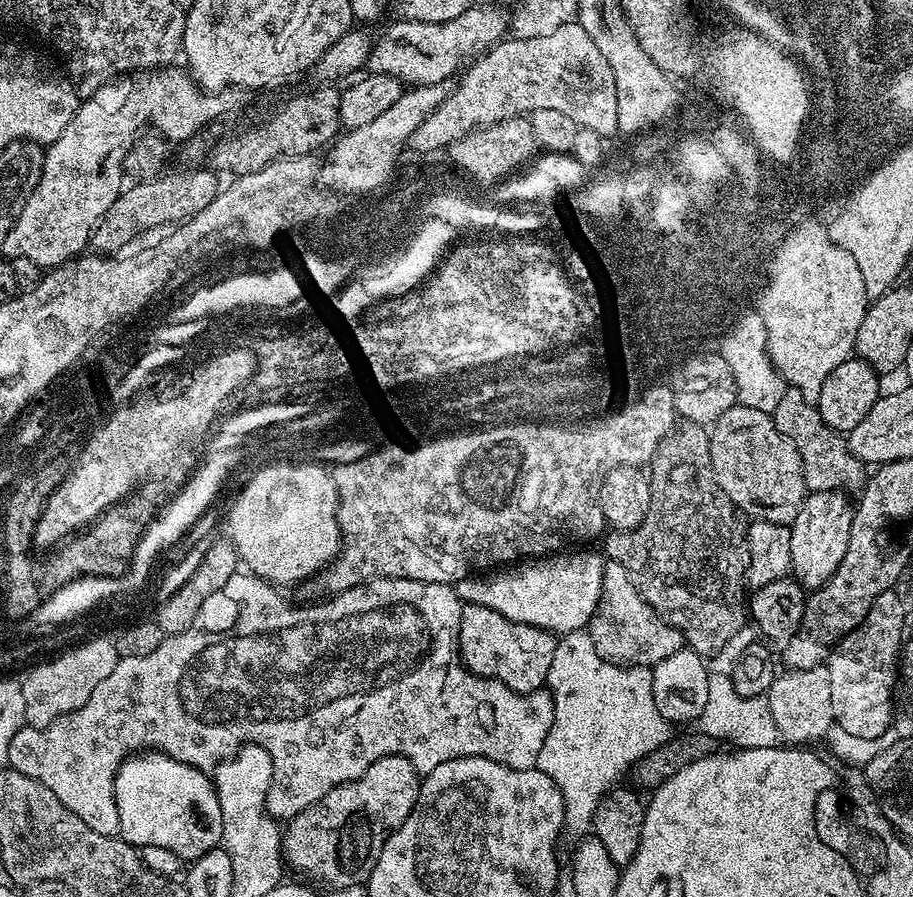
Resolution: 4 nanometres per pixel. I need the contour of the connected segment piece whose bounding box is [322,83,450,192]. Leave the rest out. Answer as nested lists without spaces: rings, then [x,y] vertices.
[[[447,83],[425,84],[409,87],[374,122],[367,126],[349,128],[337,135],[334,143],[327,149],[328,157],[322,160],[322,176],[329,180],[340,192],[372,192],[380,188],[392,176],[396,163],[401,163],[402,153],[407,149],[414,130],[435,108],[448,97],[450,88]]]

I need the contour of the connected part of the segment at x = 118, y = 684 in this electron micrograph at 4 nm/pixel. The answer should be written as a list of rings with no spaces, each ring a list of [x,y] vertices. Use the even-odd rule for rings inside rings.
[[[376,580],[376,586],[373,589],[373,598],[379,598],[382,600],[382,594],[386,596],[388,594],[388,598],[386,600],[390,600],[390,602],[396,602],[396,606],[392,606],[386,614],[354,614],[355,617],[358,616],[392,616],[392,622],[362,622],[368,630],[372,630],[372,634],[378,638],[378,654],[364,654],[364,656],[355,656],[350,657],[349,659],[345,660],[338,660],[338,664],[334,666],[334,670],[330,670],[330,678],[326,678],[328,676],[328,672],[326,670],[320,670],[320,700],[316,700],[316,696],[312,696],[312,700],[288,700],[288,710],[276,710],[276,720],[244,720],[244,716],[240,716],[240,714],[236,714],[236,712],[218,712],[218,708],[216,710],[212,710],[212,706],[210,706],[210,712],[208,712],[208,704],[206,704],[206,700],[200,700],[200,704],[196,704],[196,709],[198,712],[192,712],[192,716],[188,716],[188,712],[184,712],[184,708],[180,708],[180,692],[184,692],[184,688],[180,688],[180,684],[184,684],[184,680],[188,680],[187,677],[180,676],[180,672],[184,672],[184,648],[188,648],[188,640],[180,640],[180,644],[176,644],[176,652],[180,652],[180,656],[176,656],[176,664],[172,664],[172,676],[160,676],[160,652],[158,650],[151,651],[150,654],[147,654],[145,657],[126,657],[124,659],[117,659],[116,665],[114,666],[114,670],[110,670],[110,674],[107,678],[102,678],[102,682],[98,682],[98,686],[94,686],[94,694],[90,694],[90,698],[86,698],[86,702],[82,705],[81,708],[78,710],[74,710],[70,714],[66,714],[65,716],[60,716],[56,719],[53,724],[48,725],[47,728],[30,728],[30,727],[22,727],[18,730],[18,734],[14,734],[14,738],[10,742],[10,750],[8,751],[8,762],[7,767],[13,768],[14,770],[18,770],[22,774],[26,774],[30,778],[34,778],[38,782],[42,782],[42,786],[46,786],[50,790],[54,790],[54,794],[58,794],[58,802],[62,802],[62,806],[66,806],[66,810],[70,810],[74,814],[78,814],[78,818],[82,818],[82,822],[86,822],[86,826],[90,826],[90,830],[98,830],[98,834],[102,834],[103,836],[116,836],[120,823],[118,822],[118,806],[116,805],[116,795],[114,794],[114,782],[116,781],[116,775],[118,774],[118,770],[120,769],[120,765],[124,763],[125,760],[129,759],[133,754],[140,754],[143,753],[145,750],[151,750],[154,752],[163,752],[165,756],[169,756],[170,758],[174,758],[178,762],[182,762],[183,764],[189,764],[190,766],[194,766],[195,768],[199,768],[201,770],[212,770],[215,769],[216,765],[220,763],[222,760],[228,760],[232,755],[237,752],[238,749],[243,748],[246,744],[257,744],[262,748],[262,750],[266,750],[266,754],[270,754],[270,762],[272,763],[272,781],[270,782],[270,790],[266,794],[266,810],[268,813],[276,819],[278,822],[287,822],[292,819],[293,816],[298,815],[302,810],[306,810],[312,804],[319,804],[323,801],[324,796],[326,794],[330,794],[330,790],[334,790],[336,785],[338,784],[349,784],[351,780],[356,780],[362,774],[366,774],[366,770],[370,770],[370,766],[374,766],[374,762],[378,762],[378,758],[386,758],[387,756],[404,756],[407,760],[412,763],[414,766],[414,770],[421,774],[427,774],[429,772],[433,772],[438,766],[442,766],[442,762],[450,762],[454,758],[462,758],[463,756],[481,756],[482,758],[490,758],[494,762],[498,762],[499,764],[505,764],[506,766],[510,766],[514,770],[526,770],[527,768],[535,768],[536,763],[538,762],[538,754],[542,754],[542,742],[546,742],[546,734],[550,730],[550,726],[554,722],[554,702],[552,701],[552,694],[547,690],[539,690],[536,692],[515,692],[514,690],[510,690],[507,686],[501,682],[501,680],[493,680],[491,676],[476,676],[473,672],[468,671],[467,668],[464,667],[460,653],[458,651],[458,629],[460,627],[460,610],[462,607],[462,601],[459,596],[456,595],[456,589],[453,585],[450,584],[431,584],[430,582],[418,582],[417,580]],[[322,676],[326,678],[326,680],[340,680],[340,684],[332,684],[332,692],[328,692],[328,684],[324,684],[324,680],[322,680]]]

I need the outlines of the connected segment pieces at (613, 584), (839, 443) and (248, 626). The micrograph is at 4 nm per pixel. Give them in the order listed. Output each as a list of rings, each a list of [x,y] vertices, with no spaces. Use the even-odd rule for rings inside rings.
[[[605,563],[600,601],[586,625],[594,650],[603,660],[634,668],[651,668],[686,647],[684,636],[674,626],[657,616],[642,598],[628,571],[620,564]]]
[[[785,387],[782,398],[778,398],[778,406],[774,406],[771,415],[774,426],[788,442],[797,447],[798,454],[801,455],[802,474],[808,492],[863,489],[866,483],[866,465],[848,449],[847,439],[820,417],[815,403],[804,396],[802,390]]]
[[[238,570],[232,574],[223,584],[220,592],[226,599],[234,600],[240,604],[236,610],[242,616],[242,618],[236,618],[240,622],[238,624],[240,632],[251,632],[251,630],[267,632],[281,628],[290,630],[292,626],[306,623],[307,620],[316,623],[326,622],[327,618],[346,618],[359,609],[359,606],[354,603],[354,592],[352,589],[333,593],[332,596],[327,597],[323,601],[300,604],[298,605],[300,607],[297,607],[278,594],[279,589],[275,585],[271,585],[260,577],[244,570]]]

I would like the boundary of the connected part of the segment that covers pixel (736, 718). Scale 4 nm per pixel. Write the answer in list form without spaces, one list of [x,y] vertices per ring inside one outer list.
[[[713,671],[708,678],[708,701],[698,721],[699,731],[713,736],[717,742],[742,748],[775,748],[781,743],[778,726],[774,726],[774,714],[770,714],[767,695],[742,698],[734,690],[734,682],[727,671]]]

